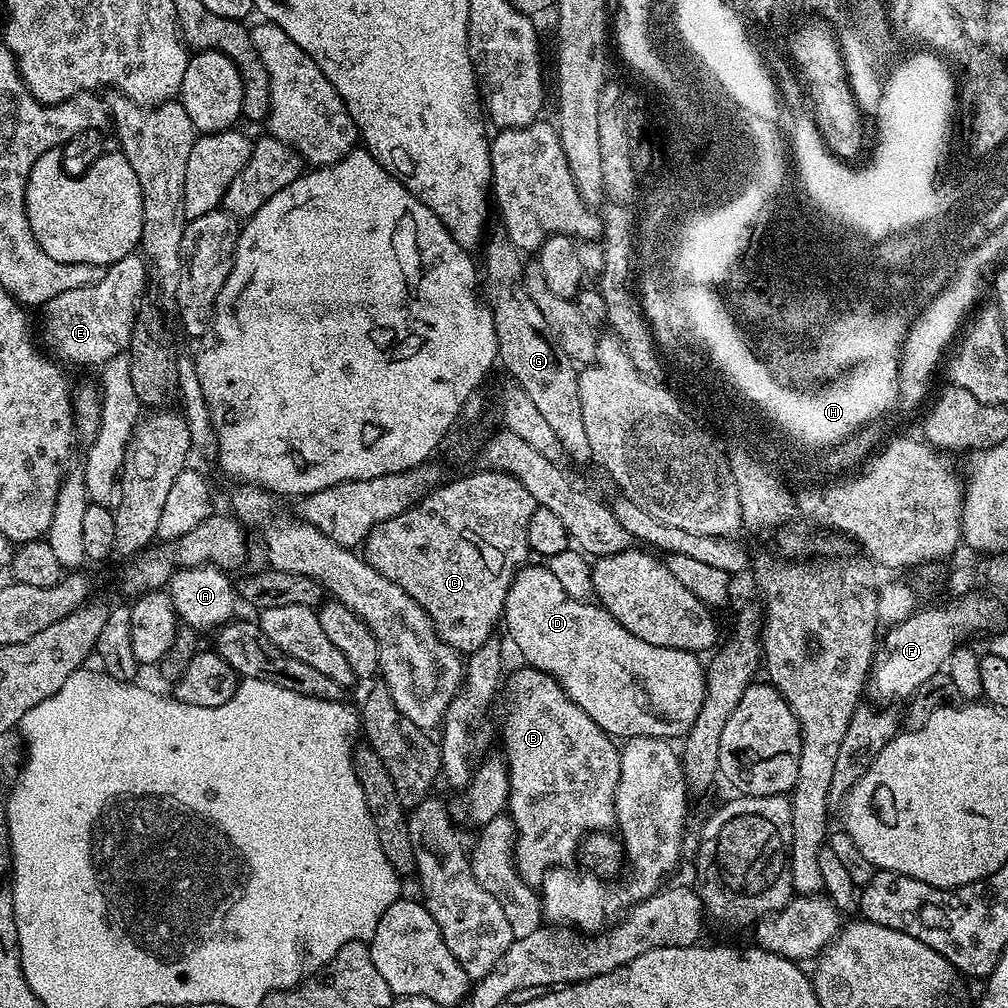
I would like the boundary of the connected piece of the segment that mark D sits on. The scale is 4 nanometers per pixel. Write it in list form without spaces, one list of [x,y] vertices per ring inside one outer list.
[[[529,563],[516,573],[510,594],[506,594],[502,624],[508,627],[509,638],[524,655],[523,663],[553,676],[568,697],[582,706],[607,736],[653,736],[672,742],[675,736],[683,738],[688,735],[690,726],[694,726],[694,718],[698,718],[698,712],[702,710],[706,668],[697,653],[654,646],[635,637],[599,603],[576,600],[566,594],[543,563]]]

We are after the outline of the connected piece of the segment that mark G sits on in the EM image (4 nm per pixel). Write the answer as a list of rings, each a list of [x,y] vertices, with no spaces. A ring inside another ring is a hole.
[[[496,230],[491,236],[492,233],[483,249],[482,292],[494,318],[499,363],[504,363],[505,370],[513,376],[511,379],[524,388],[535,408],[546,418],[564,448],[565,457],[576,464],[589,463],[592,451],[582,418],[582,398],[578,394],[578,365],[562,350],[554,334],[550,334],[550,326],[546,326],[538,306],[534,306],[534,298],[530,298],[520,249],[515,248],[503,230]]]

